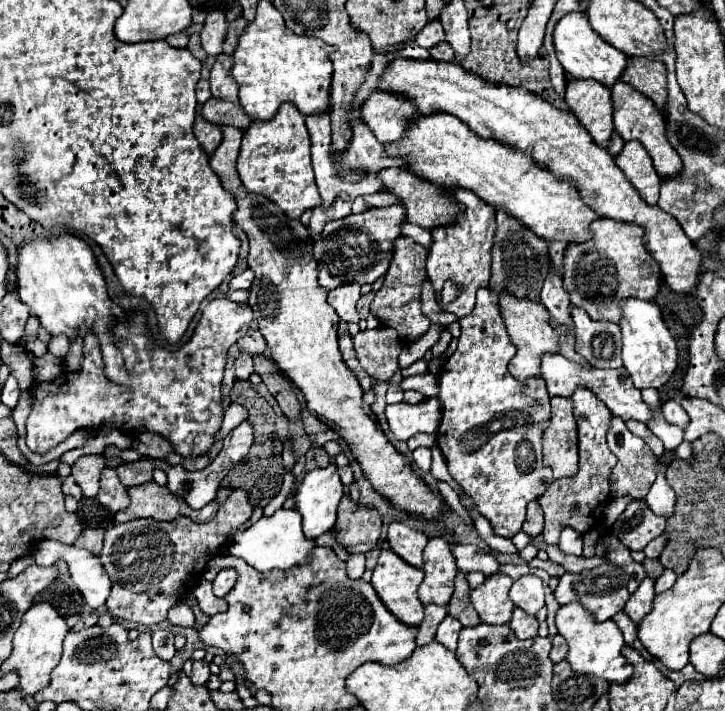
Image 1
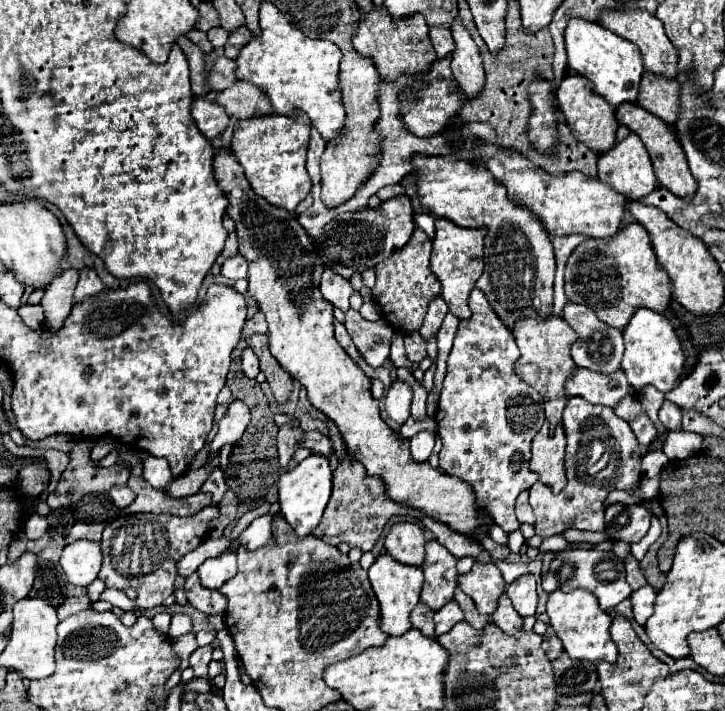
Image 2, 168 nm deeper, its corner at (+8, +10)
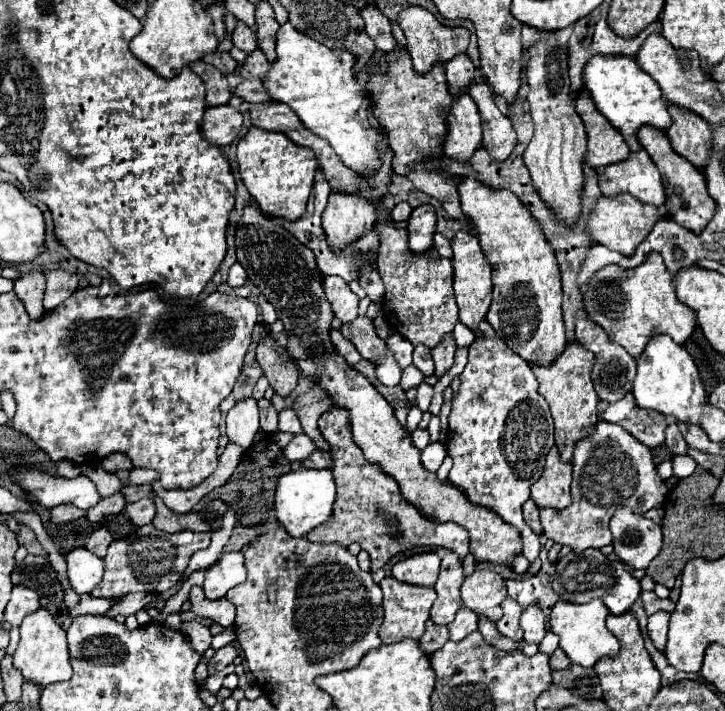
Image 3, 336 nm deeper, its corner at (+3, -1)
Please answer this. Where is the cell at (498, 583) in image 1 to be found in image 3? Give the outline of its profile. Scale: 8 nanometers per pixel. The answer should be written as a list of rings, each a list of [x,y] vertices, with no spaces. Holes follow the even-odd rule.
[[[475,569],[461,587],[463,605],[489,621],[501,619],[501,601],[507,597],[505,581],[493,569]]]

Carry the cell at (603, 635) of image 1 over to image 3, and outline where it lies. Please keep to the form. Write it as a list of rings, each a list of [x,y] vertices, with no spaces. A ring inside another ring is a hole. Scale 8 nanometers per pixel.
[[[593,599],[583,605],[567,603],[567,601],[557,601],[553,611],[551,611],[551,631],[559,635],[559,647],[567,653],[571,663],[577,663],[581,667],[593,667],[601,657],[611,657],[617,655],[619,651],[619,641],[615,635],[605,627],[605,617],[609,615],[609,609],[601,599]]]

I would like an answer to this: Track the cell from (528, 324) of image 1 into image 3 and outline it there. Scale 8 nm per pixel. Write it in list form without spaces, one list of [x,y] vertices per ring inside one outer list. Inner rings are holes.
[[[567,343],[563,355],[557,357],[551,367],[533,365],[533,373],[539,381],[539,393],[549,403],[549,409],[555,421],[555,445],[559,449],[561,459],[569,463],[573,459],[575,443],[589,437],[593,433],[593,427],[599,421],[597,417],[599,397],[593,389],[591,369],[593,369],[593,353],[581,347],[579,343]]]

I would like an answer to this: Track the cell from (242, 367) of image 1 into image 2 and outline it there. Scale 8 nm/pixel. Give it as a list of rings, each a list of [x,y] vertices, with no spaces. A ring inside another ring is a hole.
[[[246,348],[242,352],[242,374],[248,376],[248,378],[256,378],[258,372],[260,372],[260,368],[258,368],[258,356],[250,348]]]

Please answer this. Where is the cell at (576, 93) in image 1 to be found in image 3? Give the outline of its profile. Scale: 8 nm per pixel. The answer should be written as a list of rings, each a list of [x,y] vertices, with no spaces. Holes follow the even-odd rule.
[[[583,89],[575,99],[575,109],[585,123],[587,137],[589,137],[589,149],[585,157],[585,163],[589,167],[599,171],[611,163],[629,157],[629,147],[623,135],[597,111],[587,89]]]

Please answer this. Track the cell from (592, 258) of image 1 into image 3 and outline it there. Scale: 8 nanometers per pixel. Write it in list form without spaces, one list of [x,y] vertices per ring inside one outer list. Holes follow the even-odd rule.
[[[651,255],[633,271],[621,271],[619,267],[601,269],[585,291],[585,311],[633,359],[641,357],[641,351],[653,335],[669,335],[677,345],[683,345],[697,327],[697,315],[677,299],[673,275],[669,275],[661,255]]]

